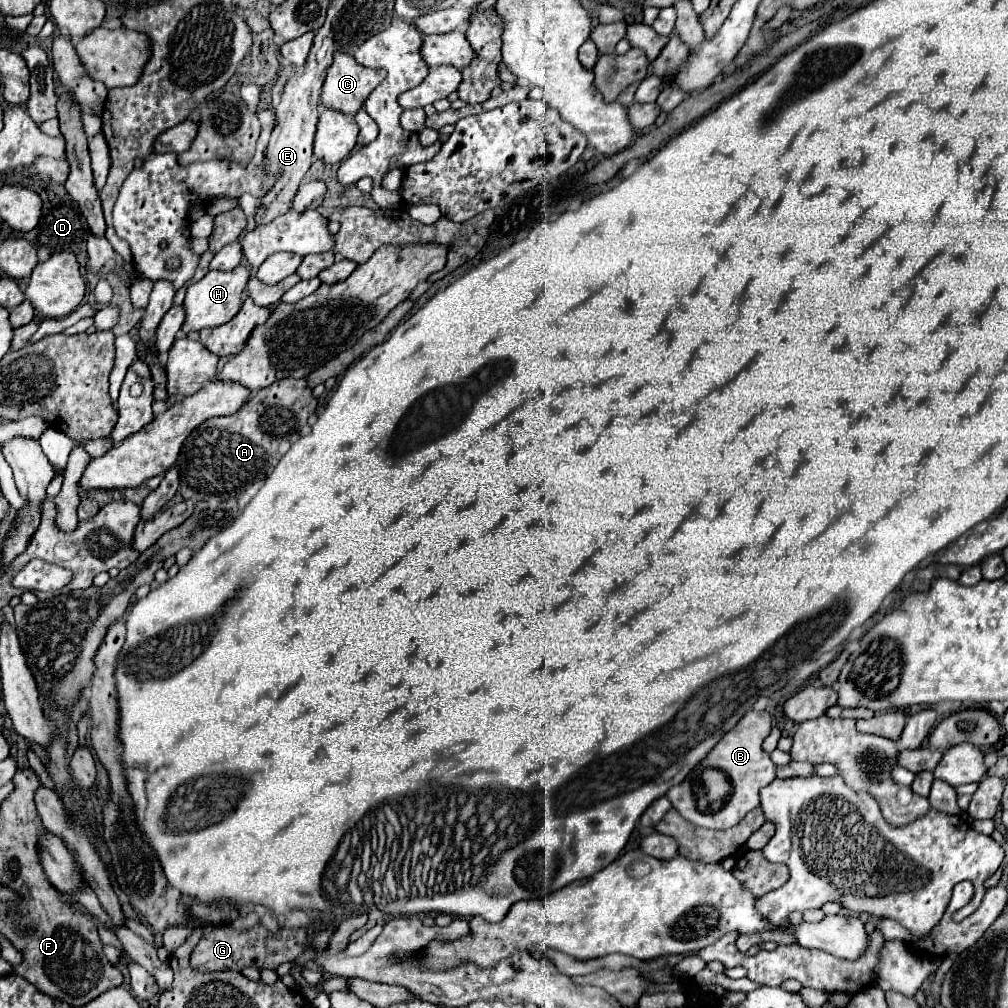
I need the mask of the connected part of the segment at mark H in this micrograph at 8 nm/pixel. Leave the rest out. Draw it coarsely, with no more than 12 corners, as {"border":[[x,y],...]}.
{"border":[[249,269],[209,271],[187,287],[183,331],[233,319]]}

